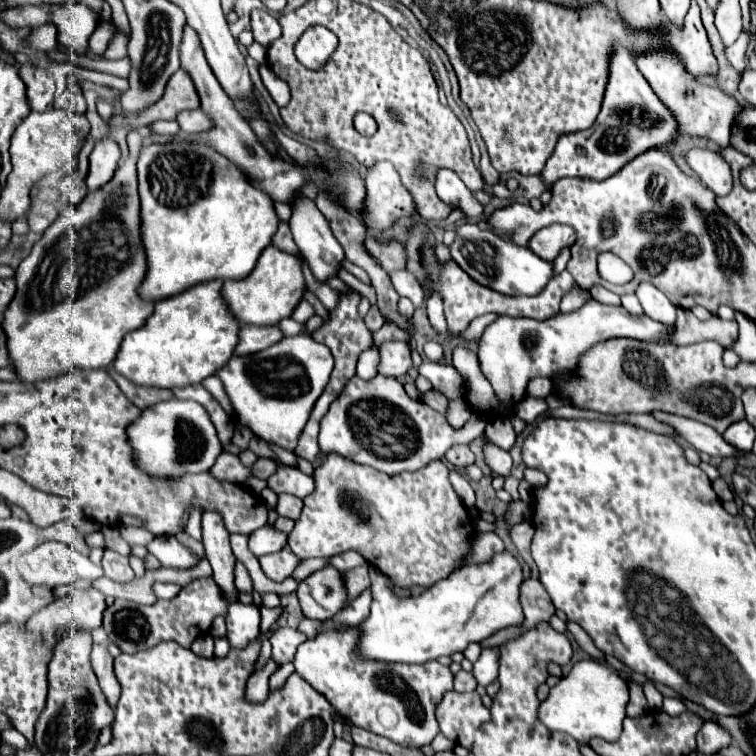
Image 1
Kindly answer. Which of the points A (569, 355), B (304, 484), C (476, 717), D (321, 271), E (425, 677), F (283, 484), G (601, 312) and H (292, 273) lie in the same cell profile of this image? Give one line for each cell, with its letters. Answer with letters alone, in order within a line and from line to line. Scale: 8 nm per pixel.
A G
B F
C
D
E
H

